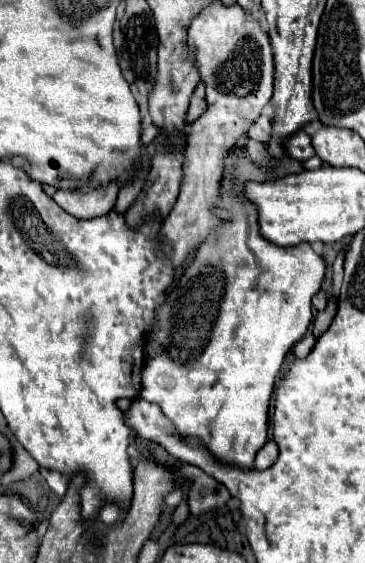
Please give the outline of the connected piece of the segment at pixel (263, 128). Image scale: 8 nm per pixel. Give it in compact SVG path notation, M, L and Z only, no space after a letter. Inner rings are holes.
M266 115L258 117L258 121L250 127L248 135L256 141L266 141L270 137L270 117L266 117Z

